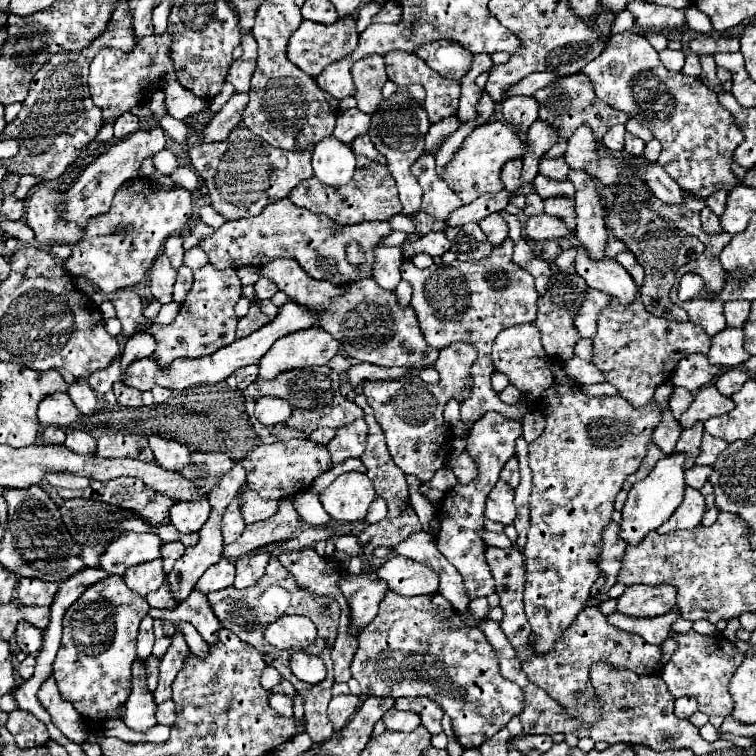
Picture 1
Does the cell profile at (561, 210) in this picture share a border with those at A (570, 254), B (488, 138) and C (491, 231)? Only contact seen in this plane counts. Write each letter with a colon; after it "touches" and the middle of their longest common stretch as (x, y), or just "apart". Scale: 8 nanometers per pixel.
A: apart
B: apart
C: apart

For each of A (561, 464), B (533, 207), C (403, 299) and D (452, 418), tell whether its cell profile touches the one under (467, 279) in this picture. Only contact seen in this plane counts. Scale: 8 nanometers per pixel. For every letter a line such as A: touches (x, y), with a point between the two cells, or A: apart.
A: touches (496, 337)
B: apart
C: touches (411, 289)
D: touches (460, 410)

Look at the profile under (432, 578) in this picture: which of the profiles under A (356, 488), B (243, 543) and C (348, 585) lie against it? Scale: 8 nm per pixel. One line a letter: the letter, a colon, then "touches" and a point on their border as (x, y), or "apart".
A: apart
B: apart
C: touches (382, 579)

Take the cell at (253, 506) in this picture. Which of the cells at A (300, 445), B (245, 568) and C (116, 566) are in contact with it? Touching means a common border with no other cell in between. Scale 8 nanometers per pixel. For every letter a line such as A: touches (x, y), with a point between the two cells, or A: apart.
A: touches (261, 496)
B: apart
C: apart

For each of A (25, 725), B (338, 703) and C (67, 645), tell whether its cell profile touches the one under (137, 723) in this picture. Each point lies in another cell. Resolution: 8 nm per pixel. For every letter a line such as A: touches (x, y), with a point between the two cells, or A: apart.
A: apart
B: apart
C: touches (131, 680)

